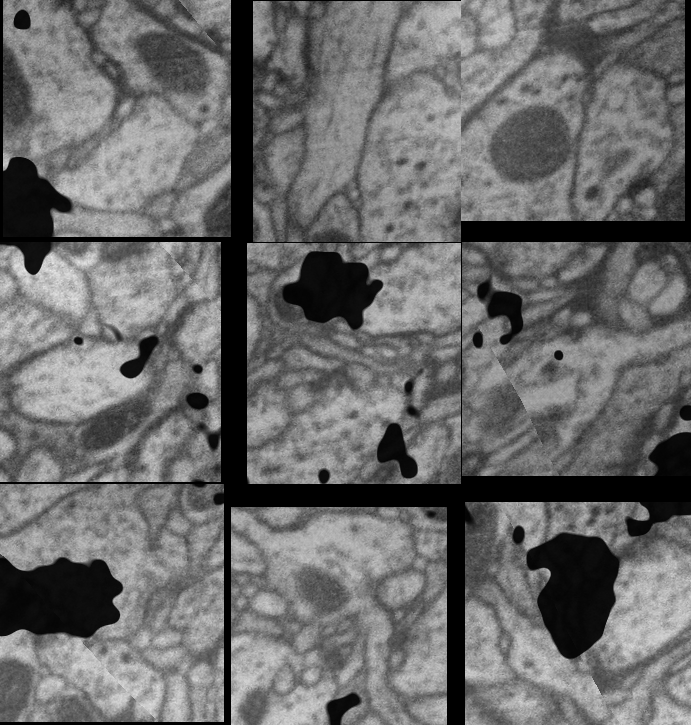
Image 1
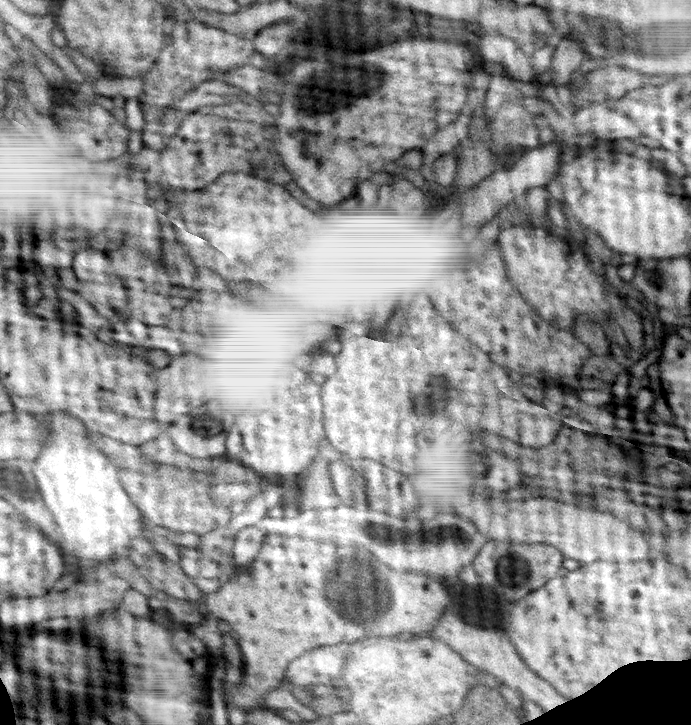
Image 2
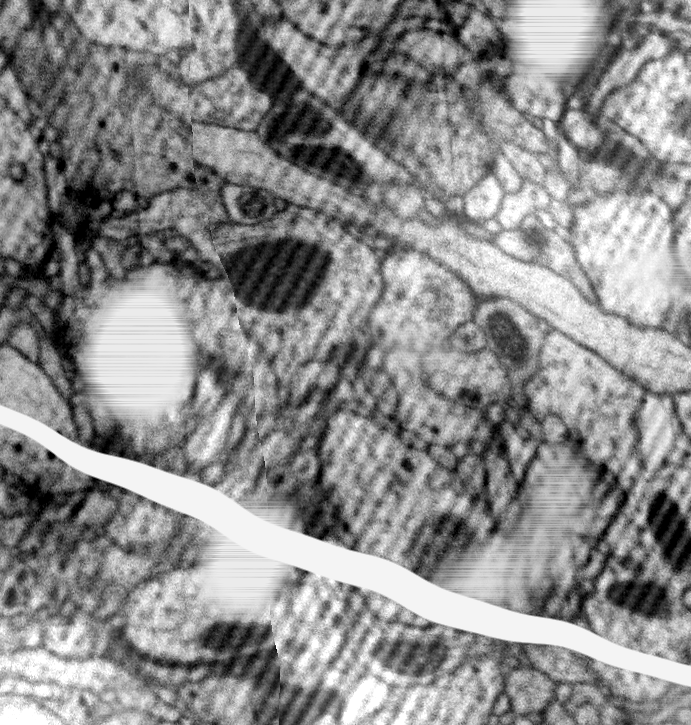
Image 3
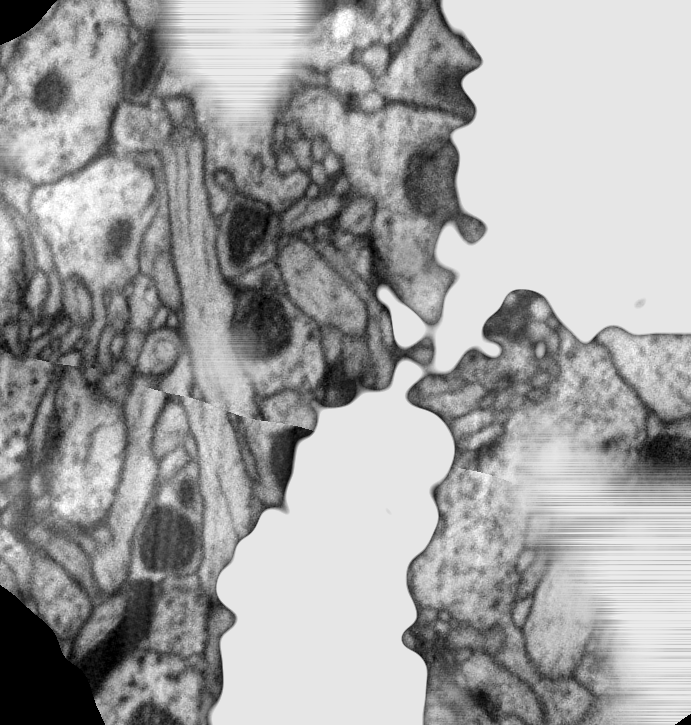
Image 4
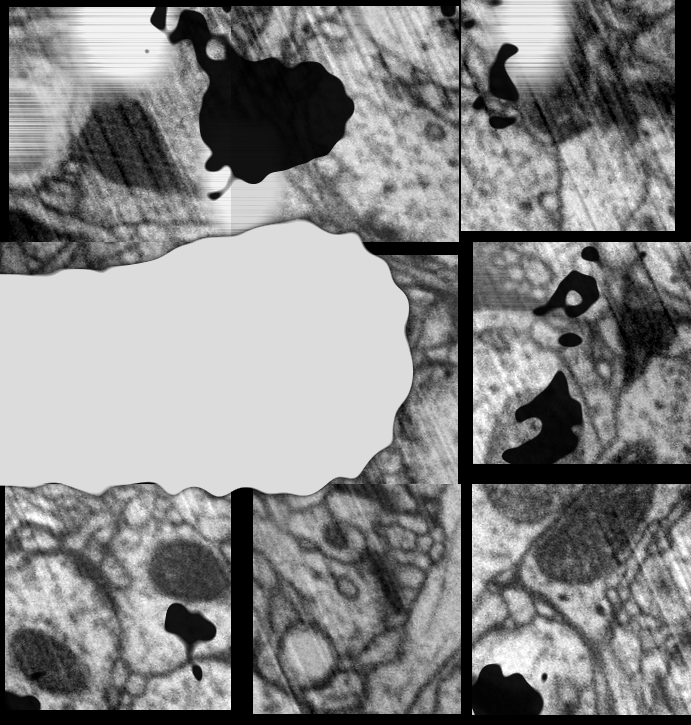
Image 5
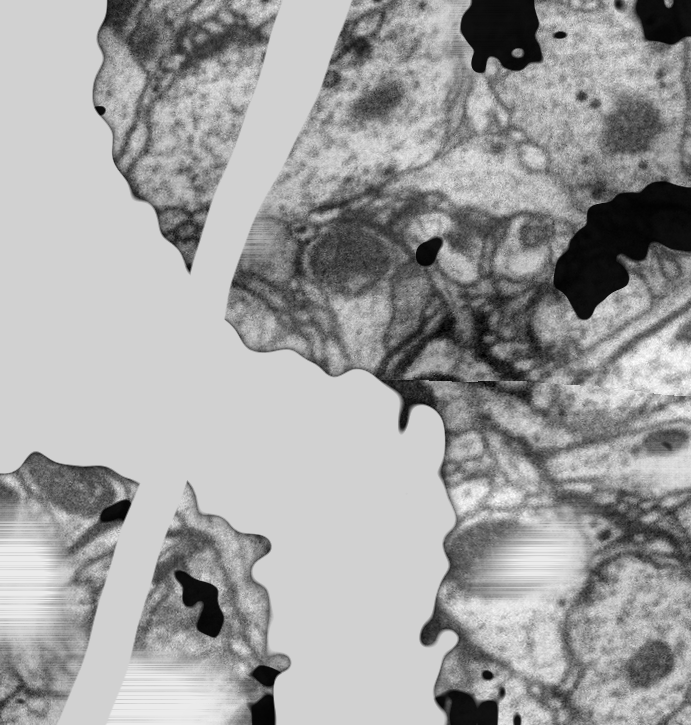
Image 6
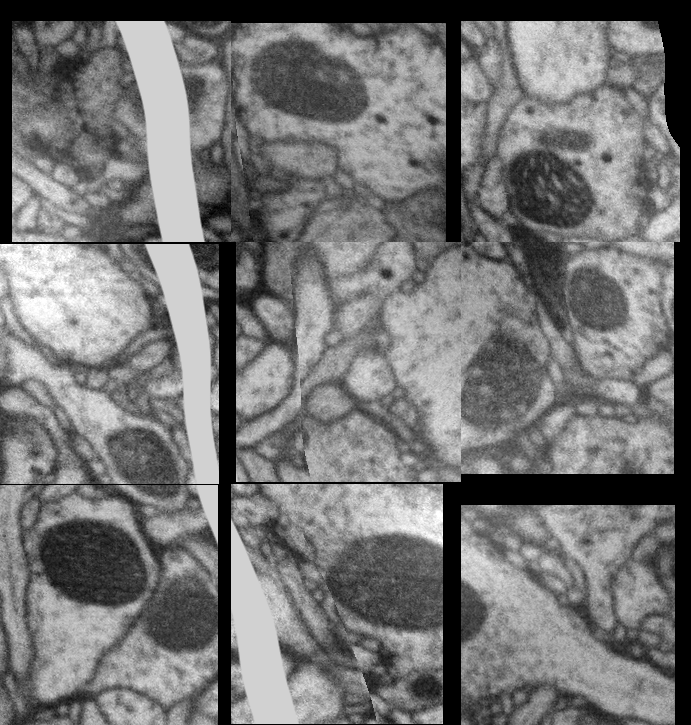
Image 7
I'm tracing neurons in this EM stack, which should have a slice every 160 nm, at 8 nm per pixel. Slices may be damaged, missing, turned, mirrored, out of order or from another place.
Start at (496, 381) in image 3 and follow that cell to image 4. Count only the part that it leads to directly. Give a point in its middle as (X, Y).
(318, 291)

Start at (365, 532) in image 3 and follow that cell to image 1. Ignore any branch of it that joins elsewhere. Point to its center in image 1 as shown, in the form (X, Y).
(145, 157)

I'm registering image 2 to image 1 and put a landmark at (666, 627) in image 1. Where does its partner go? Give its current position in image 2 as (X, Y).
(590, 216)

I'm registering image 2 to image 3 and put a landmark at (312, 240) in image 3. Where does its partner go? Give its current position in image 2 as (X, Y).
(403, 445)

